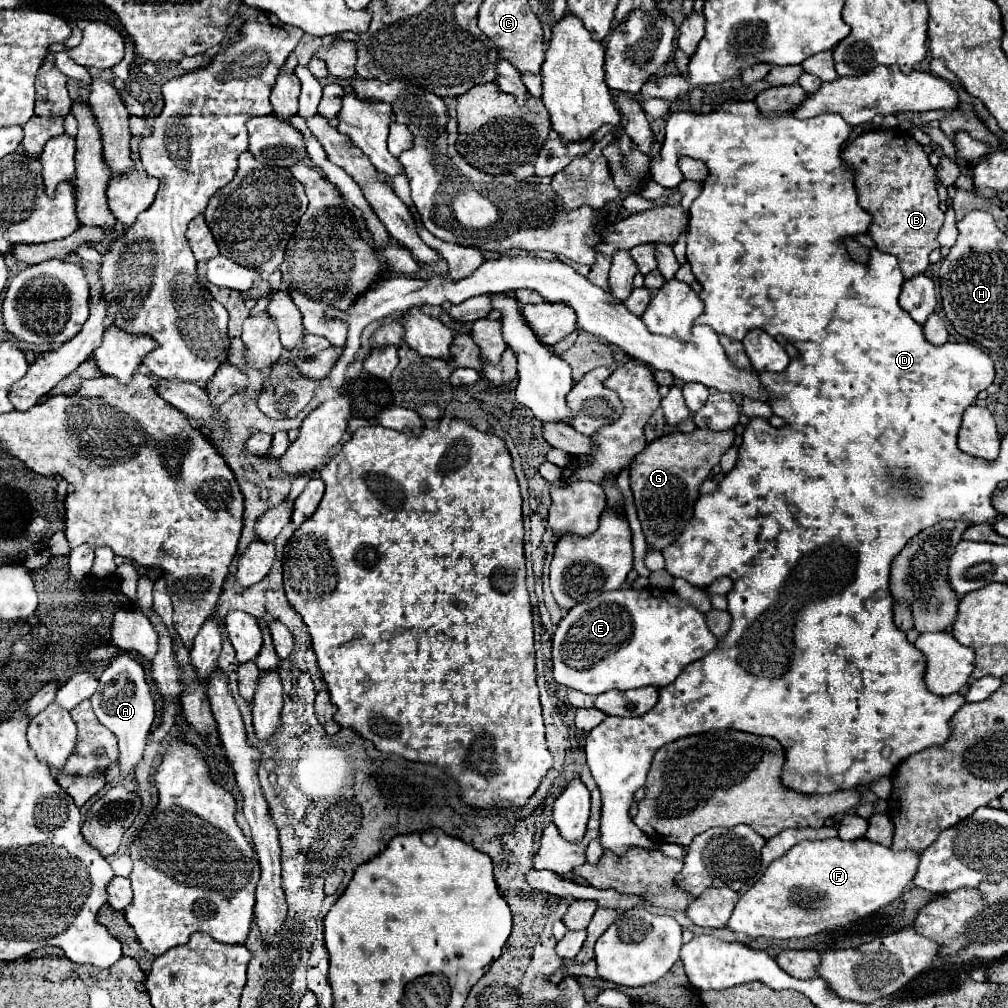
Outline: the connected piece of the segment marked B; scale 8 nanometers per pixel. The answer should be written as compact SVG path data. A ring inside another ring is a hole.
M872 129L854 137L842 151L842 161L854 171L854 187L858 193L858 205L872 215L868 235L874 239L876 247L898 259L904 279L910 279L928 269L928 255L938 249L936 235L944 223L944 213L940 211L940 199L936 191L936 169L928 161L924 147L904 129Z

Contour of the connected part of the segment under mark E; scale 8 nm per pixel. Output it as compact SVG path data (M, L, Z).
M646 587L642 591L618 589L602 593L594 601L576 605L558 623L558 629L552 637L554 679L560 685L566 685L588 695L600 695L610 689L626 691L644 685L664 687L670 681L674 681L688 663L702 659L714 647L716 639L708 631L704 615L690 603L682 601L674 591L664 591L656 587Z

